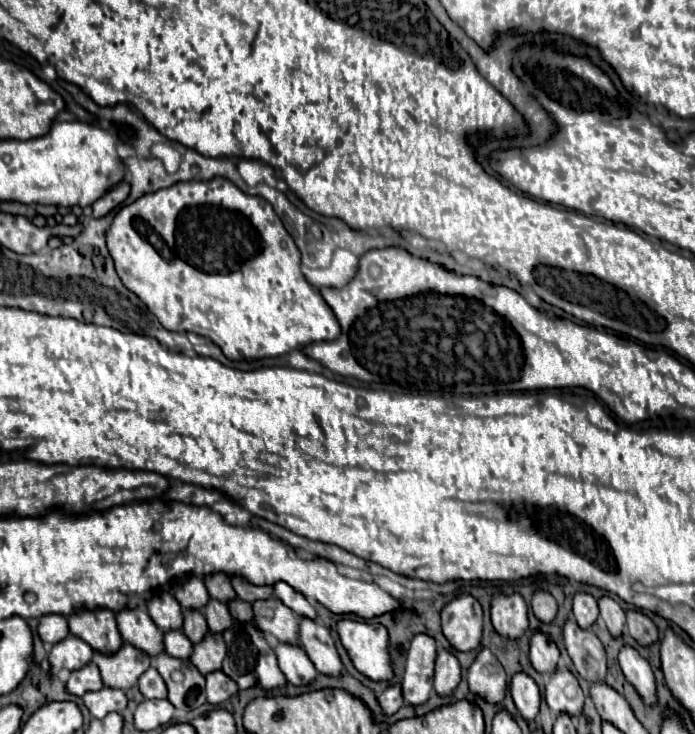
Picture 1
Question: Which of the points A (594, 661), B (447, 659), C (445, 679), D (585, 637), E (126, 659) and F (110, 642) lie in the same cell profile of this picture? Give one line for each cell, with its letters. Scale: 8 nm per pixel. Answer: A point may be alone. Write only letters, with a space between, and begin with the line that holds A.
A D
B C
E
F

